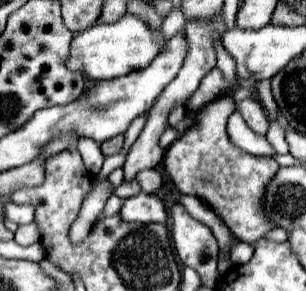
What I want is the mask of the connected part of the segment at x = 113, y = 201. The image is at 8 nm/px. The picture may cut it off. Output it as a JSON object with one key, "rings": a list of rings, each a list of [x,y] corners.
{"rings":[[[112,194],[112,198],[106,202],[104,212],[98,216],[98,220],[106,218],[106,216],[114,216],[114,214],[118,214],[118,212],[120,212],[120,208],[122,208],[122,200],[120,200],[116,194]]]}

